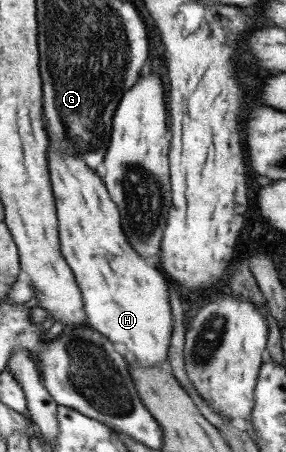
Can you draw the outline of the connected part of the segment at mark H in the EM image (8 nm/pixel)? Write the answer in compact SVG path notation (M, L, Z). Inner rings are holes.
M50 140L49 169L53 191L57 197L61 250L73 268L85 298L85 309L89 316L88 326L107 336L127 357L136 358L147 367L165 365L168 363L166 356L170 350L170 338L174 330L169 279L156 260L144 257L130 245L129 237L123 228L119 206L109 193L101 173L90 168L84 157L76 153L59 151Z

